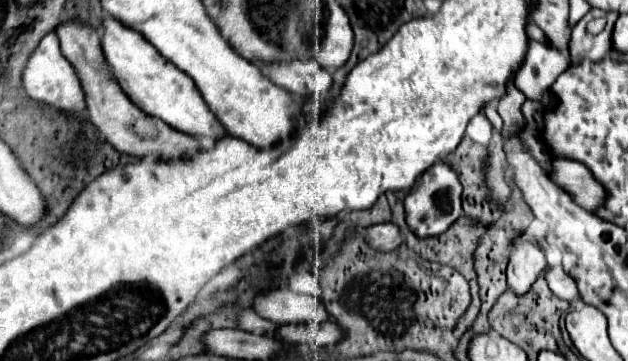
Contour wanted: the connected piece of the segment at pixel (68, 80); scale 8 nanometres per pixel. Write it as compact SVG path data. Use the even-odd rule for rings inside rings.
M54 32L46 34L42 38L42 42L34 48L23 71L22 83L27 95L36 102L48 104L48 106L64 110L64 112L76 112L76 114L86 110L86 100L84 100L84 90L82 90L80 78L78 78L74 66L62 56L60 42Z

